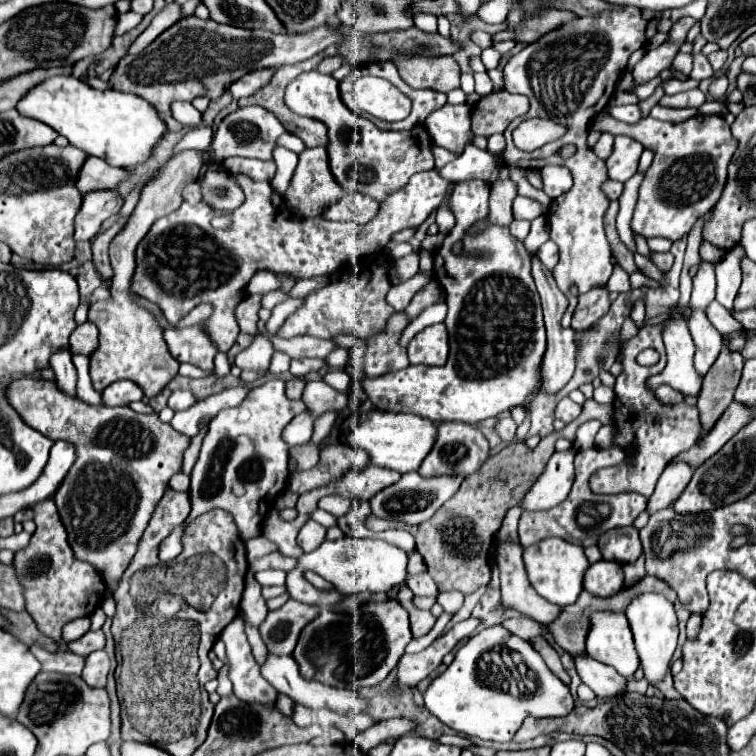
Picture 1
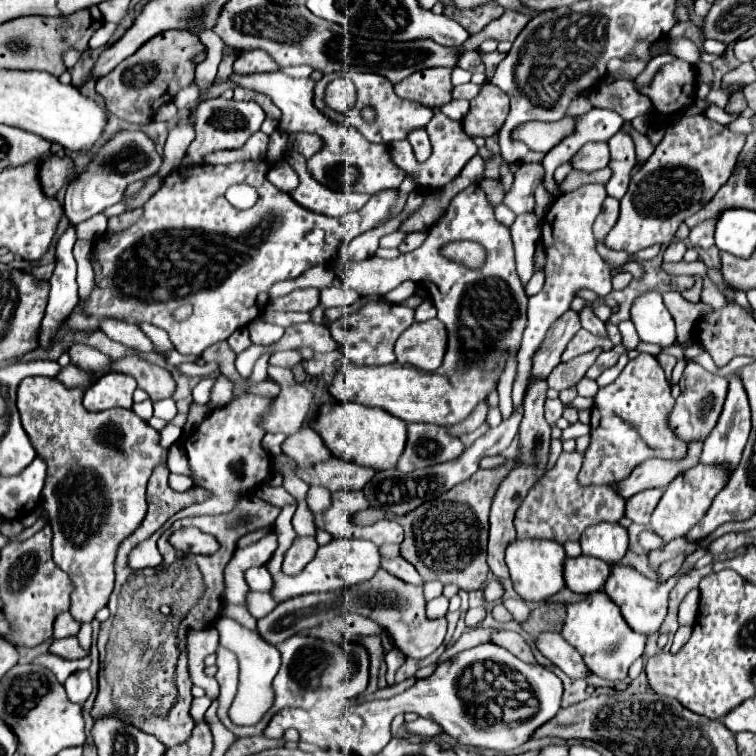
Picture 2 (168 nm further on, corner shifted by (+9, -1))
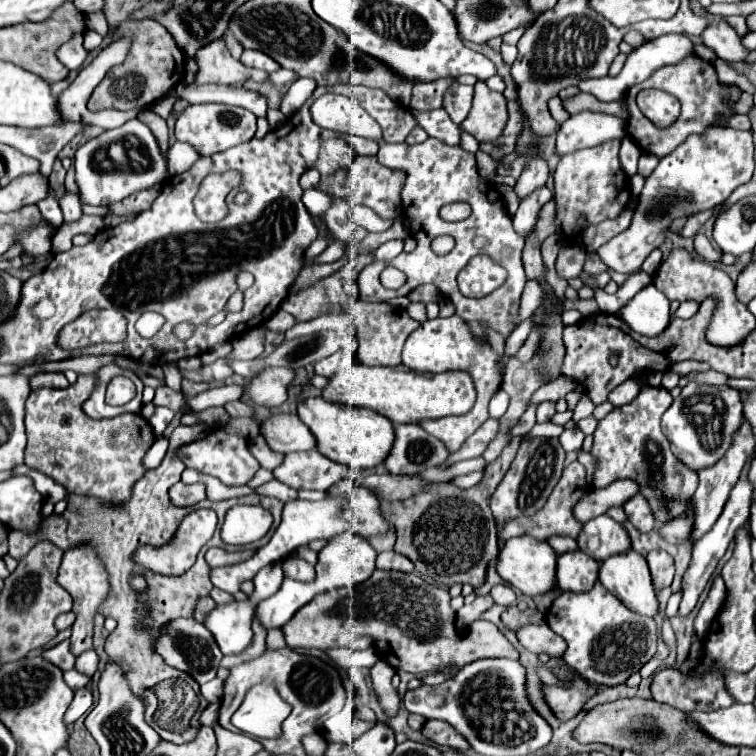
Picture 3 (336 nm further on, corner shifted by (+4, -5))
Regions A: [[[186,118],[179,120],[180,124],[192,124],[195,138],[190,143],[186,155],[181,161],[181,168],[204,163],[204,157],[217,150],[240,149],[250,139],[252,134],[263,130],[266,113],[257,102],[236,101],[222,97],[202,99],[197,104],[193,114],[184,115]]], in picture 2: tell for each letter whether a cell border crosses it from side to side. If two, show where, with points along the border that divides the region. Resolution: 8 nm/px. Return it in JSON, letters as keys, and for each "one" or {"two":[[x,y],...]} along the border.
{"A":"one"}

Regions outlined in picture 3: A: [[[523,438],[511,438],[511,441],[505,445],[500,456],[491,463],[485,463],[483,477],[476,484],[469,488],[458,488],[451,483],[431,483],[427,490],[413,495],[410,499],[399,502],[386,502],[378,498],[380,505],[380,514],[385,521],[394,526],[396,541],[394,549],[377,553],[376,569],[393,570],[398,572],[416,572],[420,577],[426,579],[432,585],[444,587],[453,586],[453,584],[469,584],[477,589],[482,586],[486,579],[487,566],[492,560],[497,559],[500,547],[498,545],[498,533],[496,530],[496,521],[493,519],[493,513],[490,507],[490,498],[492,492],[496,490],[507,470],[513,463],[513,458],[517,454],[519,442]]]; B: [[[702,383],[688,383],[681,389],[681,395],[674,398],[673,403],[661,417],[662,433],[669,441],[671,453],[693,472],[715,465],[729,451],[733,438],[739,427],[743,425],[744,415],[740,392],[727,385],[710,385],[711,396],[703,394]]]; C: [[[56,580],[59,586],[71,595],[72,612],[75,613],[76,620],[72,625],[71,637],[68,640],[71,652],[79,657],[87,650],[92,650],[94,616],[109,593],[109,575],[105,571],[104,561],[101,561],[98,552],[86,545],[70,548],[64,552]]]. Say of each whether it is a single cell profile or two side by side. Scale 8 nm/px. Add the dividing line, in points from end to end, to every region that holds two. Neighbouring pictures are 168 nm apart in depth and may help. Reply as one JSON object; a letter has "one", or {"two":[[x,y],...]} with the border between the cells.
{"A":{"two":[[393,549],[404,555],[412,563],[415,571]]},"B":"one","C":"one"}

